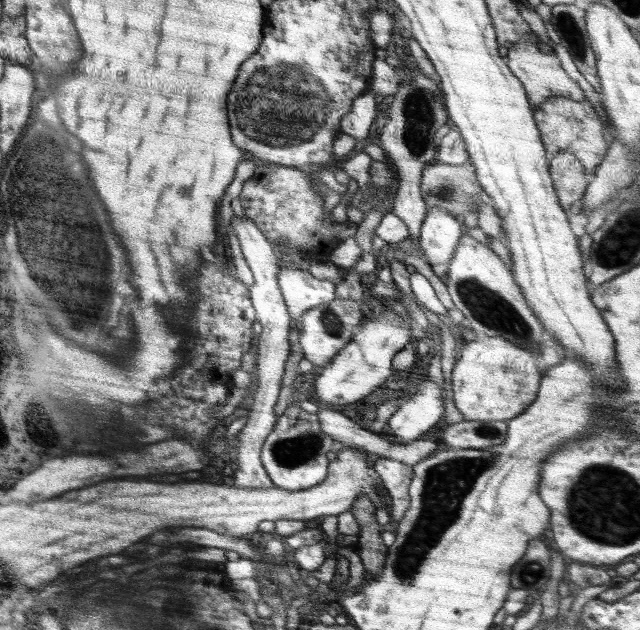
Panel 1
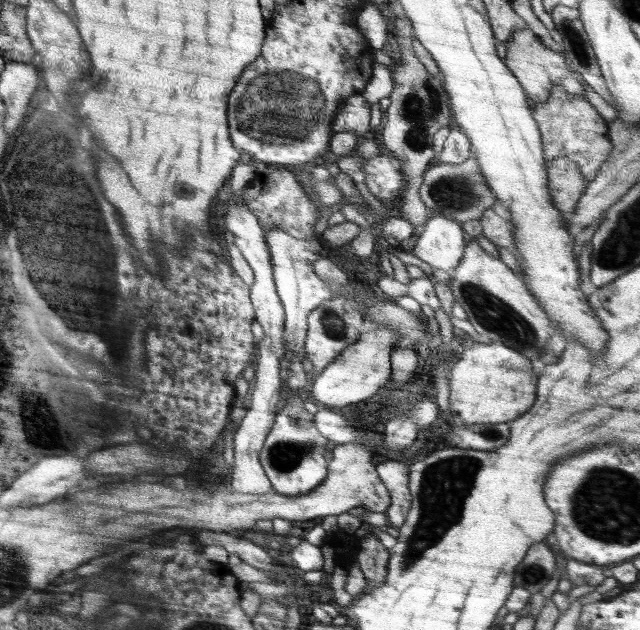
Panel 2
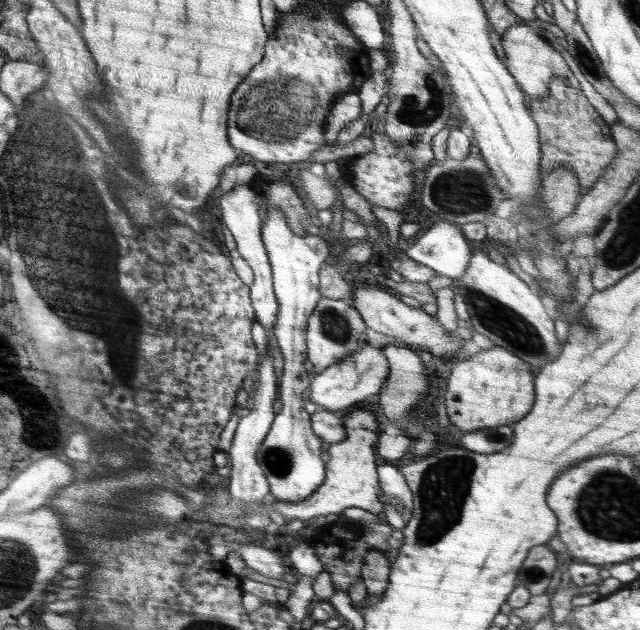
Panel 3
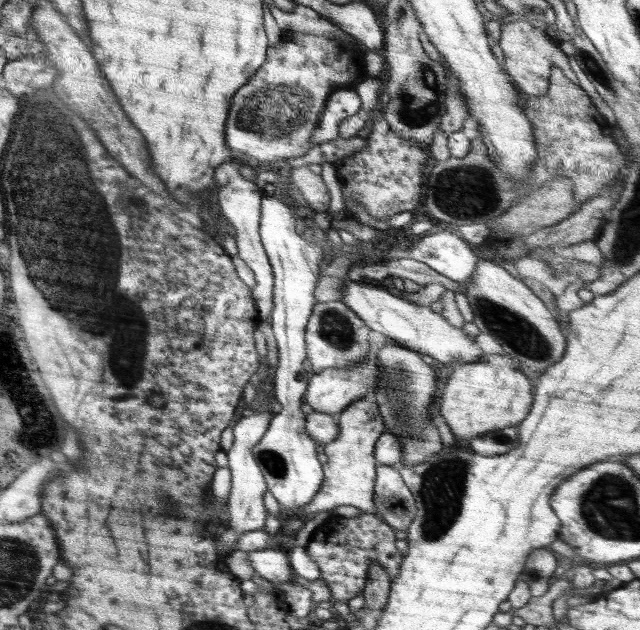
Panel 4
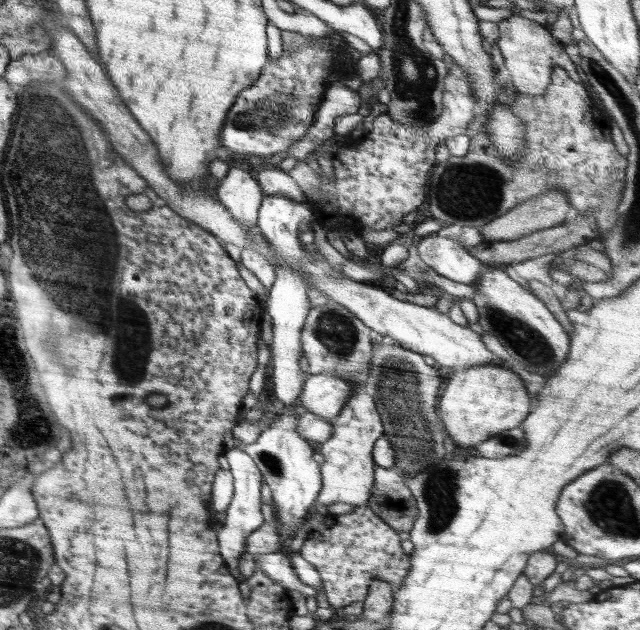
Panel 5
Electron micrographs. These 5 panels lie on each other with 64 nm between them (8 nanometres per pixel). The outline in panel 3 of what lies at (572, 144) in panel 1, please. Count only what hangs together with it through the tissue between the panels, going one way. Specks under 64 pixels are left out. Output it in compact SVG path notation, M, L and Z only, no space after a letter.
M562 79L552 80L548 96L531 101L529 110L540 133L540 171L543 175L550 174L556 167L568 163L581 185L581 195L587 194L603 175L604 169L616 159L611 126L591 106L582 90L570 88Z

